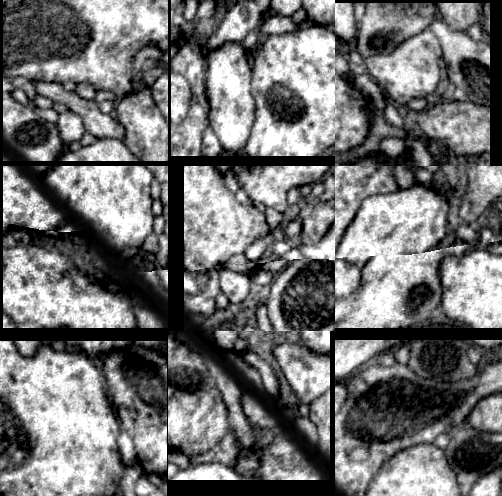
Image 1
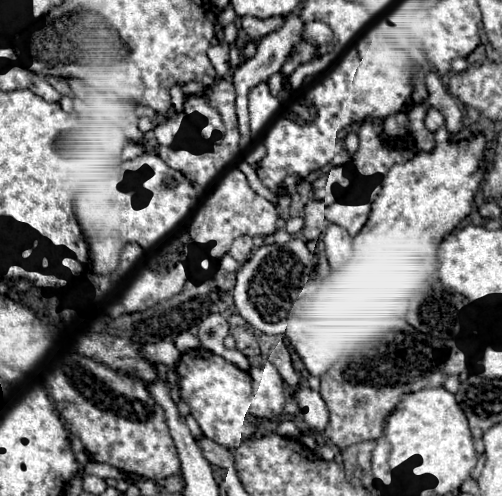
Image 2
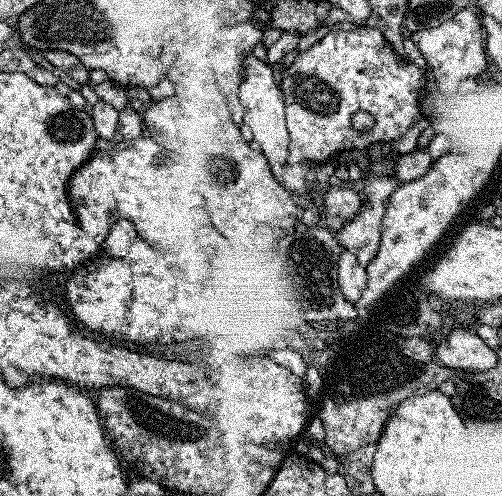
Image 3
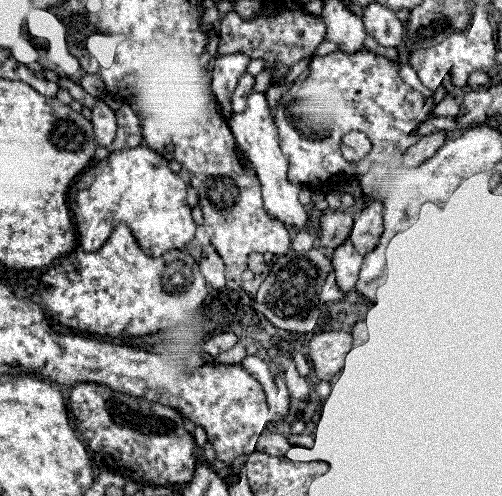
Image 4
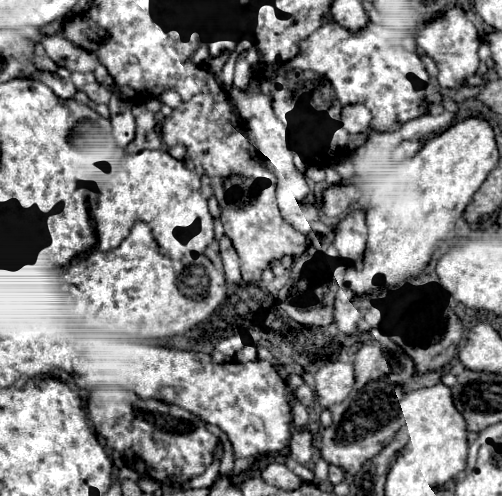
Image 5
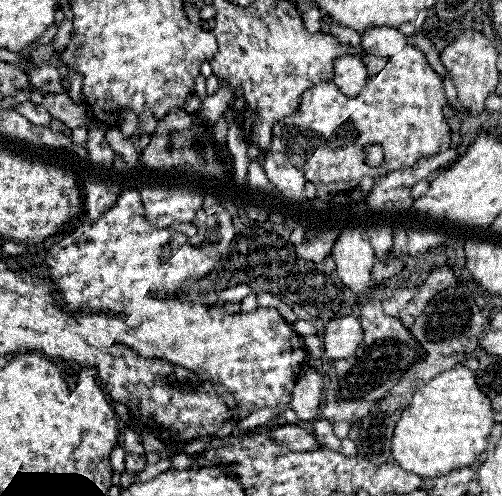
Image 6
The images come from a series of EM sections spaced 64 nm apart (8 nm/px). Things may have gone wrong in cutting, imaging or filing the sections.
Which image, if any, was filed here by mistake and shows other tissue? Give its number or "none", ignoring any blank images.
none

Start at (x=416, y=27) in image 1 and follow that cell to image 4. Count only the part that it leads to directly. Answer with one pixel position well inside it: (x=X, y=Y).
(x=444, y=13)

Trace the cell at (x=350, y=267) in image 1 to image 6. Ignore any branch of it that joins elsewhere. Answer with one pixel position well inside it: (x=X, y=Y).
(x=354, y=256)

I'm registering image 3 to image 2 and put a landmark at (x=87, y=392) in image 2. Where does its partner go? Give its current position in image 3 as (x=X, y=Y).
(x=138, y=417)

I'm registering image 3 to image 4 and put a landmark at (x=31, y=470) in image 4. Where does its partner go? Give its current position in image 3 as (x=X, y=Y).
(x=63, y=478)

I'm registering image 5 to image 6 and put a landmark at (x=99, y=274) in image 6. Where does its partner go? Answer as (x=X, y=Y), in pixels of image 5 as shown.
(x=114, y=300)

